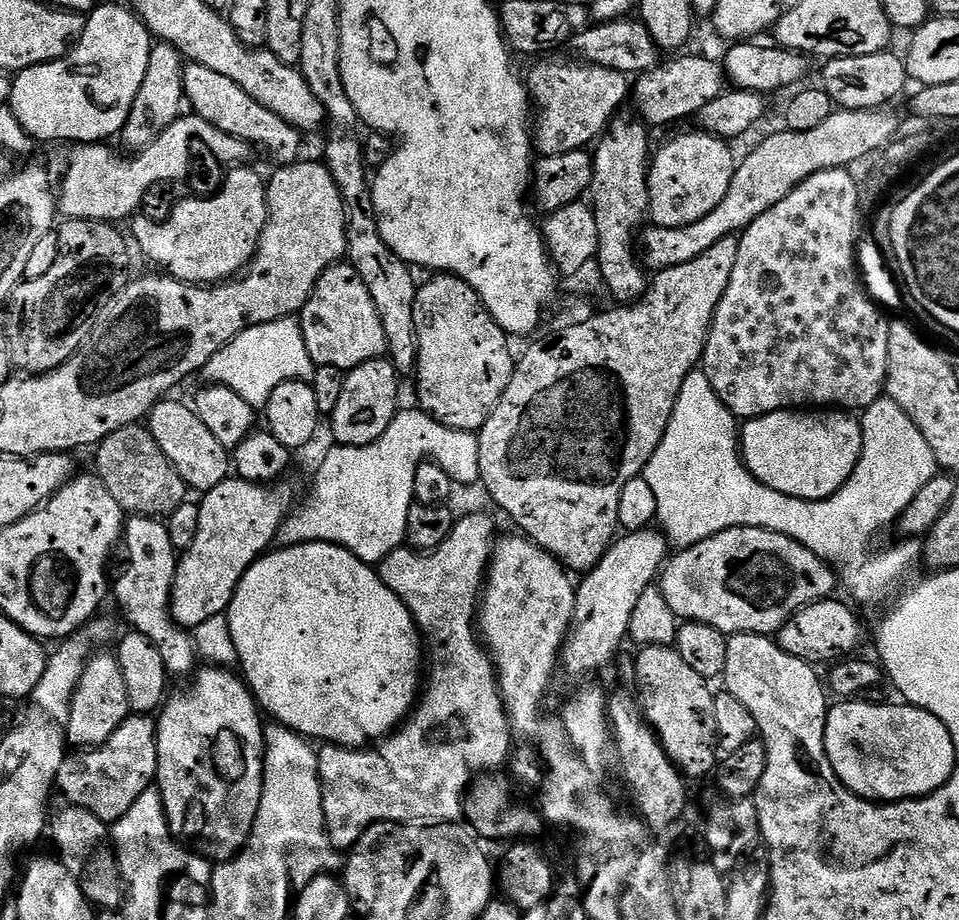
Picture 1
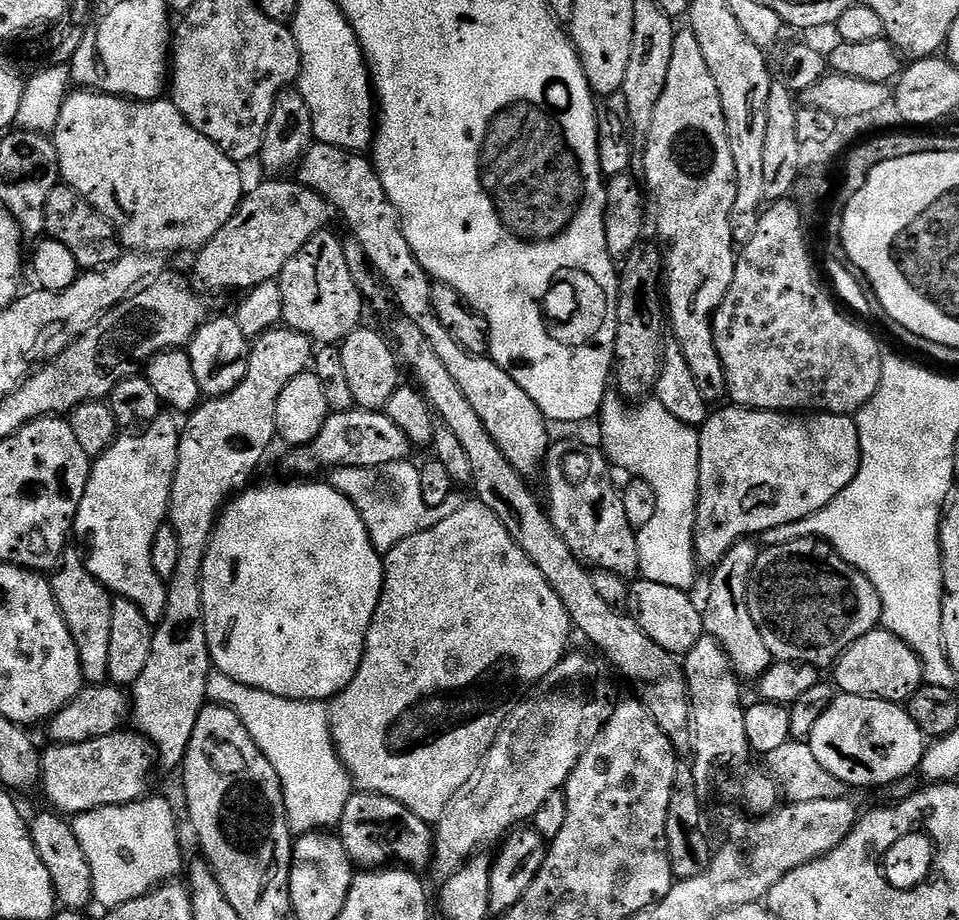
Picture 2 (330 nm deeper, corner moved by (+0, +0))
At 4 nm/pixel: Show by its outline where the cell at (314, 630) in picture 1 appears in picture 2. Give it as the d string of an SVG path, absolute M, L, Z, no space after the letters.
M328 482L296 483L300 484L264 484L261 488L252 486L231 497L224 505L220 519L216 521L216 529L212 532L212 540L208 543L200 579L206 642L213 669L234 678L234 682L242 682L251 688L261 688L263 692L287 700L328 702L333 696L346 690L346 686L354 682L354 674L358 674L358 666L364 657L366 634L370 630L370 622L382 594L384 562L381 553L377 552L370 542L370 534L366 530L366 522L362 522L362 514L354 506L354 502L350 502L350 498L346 498Z

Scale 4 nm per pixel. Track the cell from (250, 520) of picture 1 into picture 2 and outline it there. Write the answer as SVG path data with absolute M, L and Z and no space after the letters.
M353 410L351 412L334 412L329 415L328 421L324 423L324 429L322 429L322 431L318 434L318 438L314 438L308 444L301 444L299 446L293 447L291 451L289 451L292 453L290 453L289 456L285 458L284 464L289 468L290 471L297 472L297 474L300 475L297 477L300 478L315 477L312 475L314 475L315 472L319 470L319 468L328 468L327 470L335 470L338 468L371 468L373 470L380 470L389 464L397 464L399 460L408 460L410 456L410 454L408 454L408 451L413 451L413 448L414 445L408 441L406 434L402 434L402 430L398 430L398 426L394 426L394 422L390 422L390 418L384 415L383 411L365 412L363 410Z

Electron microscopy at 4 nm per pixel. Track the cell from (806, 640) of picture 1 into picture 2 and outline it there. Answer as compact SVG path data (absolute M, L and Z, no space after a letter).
M882 626L862 634L834 665L836 680L834 684L845 696L869 696L875 700L889 700L891 704L903 705L921 685L924 684L924 667L920 665L920 656L902 642L893 632L887 632Z

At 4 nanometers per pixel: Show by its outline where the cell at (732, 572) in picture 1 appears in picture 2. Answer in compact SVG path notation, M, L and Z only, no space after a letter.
M815 538L786 542L782 546L761 547L748 583L748 605L750 606L750 618L754 618L754 626L758 626L762 638L766 642L766 650L770 650L770 654L777 661L788 660L792 664L813 664L817 670L831 669L835 665L836 659L854 642L858 642L858 638L862 638L862 634L870 634L870 630L874 630L880 624L878 590L874 590L872 583L857 568L847 564L831 544L825 544L823 540Z

